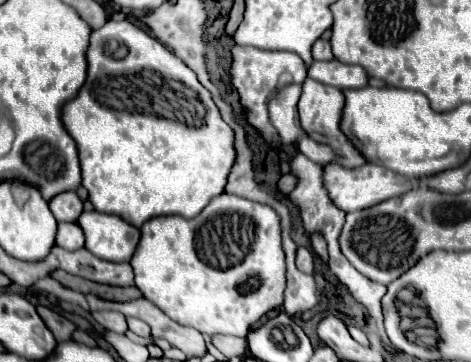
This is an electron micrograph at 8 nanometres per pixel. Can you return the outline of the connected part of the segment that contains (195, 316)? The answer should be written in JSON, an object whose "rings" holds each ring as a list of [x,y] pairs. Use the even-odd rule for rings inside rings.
{"rings":[[[220,194],[220,196],[216,196],[216,198],[212,198],[212,200],[208,202],[208,208],[204,208],[198,216],[194,216],[194,218],[190,218],[190,220],[186,220],[186,218],[182,218],[182,216],[156,216],[156,218],[144,222],[144,226],[140,228],[140,232],[142,232],[140,242],[138,242],[138,246],[136,246],[136,252],[134,252],[132,260],[130,260],[130,266],[132,266],[132,270],[134,270],[134,282],[136,282],[136,286],[142,290],[144,298],[148,298],[150,302],[154,302],[154,304],[156,304],[164,314],[168,314],[174,322],[184,324],[184,326],[192,326],[192,328],[196,328],[198,332],[208,334],[208,336],[214,336],[214,334],[232,334],[232,336],[244,338],[244,336],[248,334],[250,326],[260,320],[260,316],[264,316],[268,310],[274,310],[274,308],[280,308],[280,306],[282,306],[282,302],[284,302],[284,250],[282,250],[282,240],[280,240],[280,220],[278,220],[276,212],[274,212],[270,206],[262,206],[262,204],[244,200],[244,198],[240,198],[240,196]],[[212,218],[218,218],[216,222],[222,222],[222,224],[224,224],[226,242],[230,242],[230,246],[228,246],[228,258],[234,254],[234,256],[236,256],[234,264],[214,268],[214,266],[202,262],[200,256],[198,256],[198,252],[196,252],[196,236],[198,236],[198,230],[200,230],[208,220],[212,220]]]}

